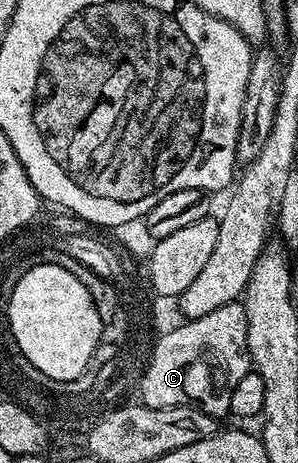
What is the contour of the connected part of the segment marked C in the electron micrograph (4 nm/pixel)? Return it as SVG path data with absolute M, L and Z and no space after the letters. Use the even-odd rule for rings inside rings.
M241 302L220 305L220 309L212 309L212 313L204 313L204 317L196 317L179 322L179 327L171 326L167 336L155 344L155 351L141 372L142 399L148 407L195 407L215 417L230 415L232 389L236 389L240 377L252 370L250 350L248 349L248 325L246 310Z

